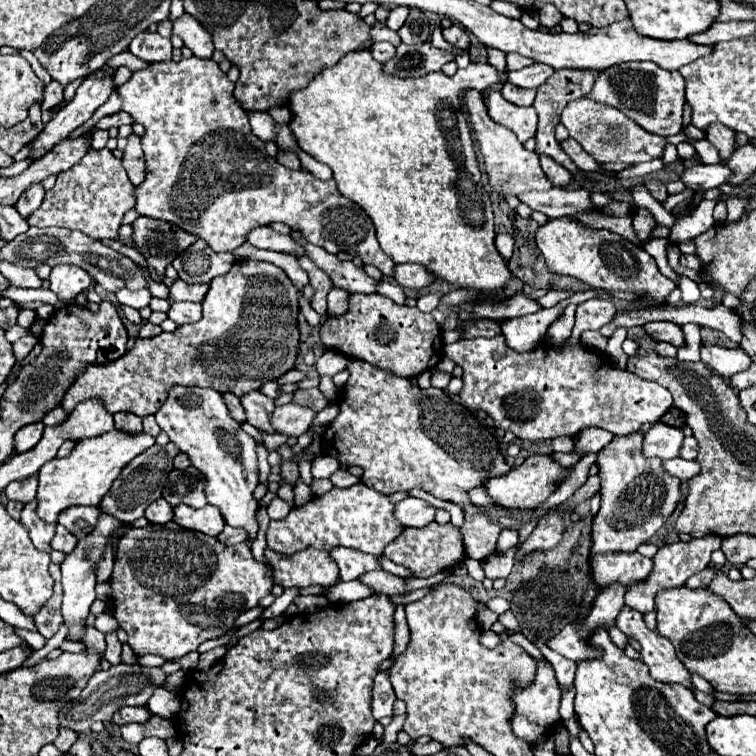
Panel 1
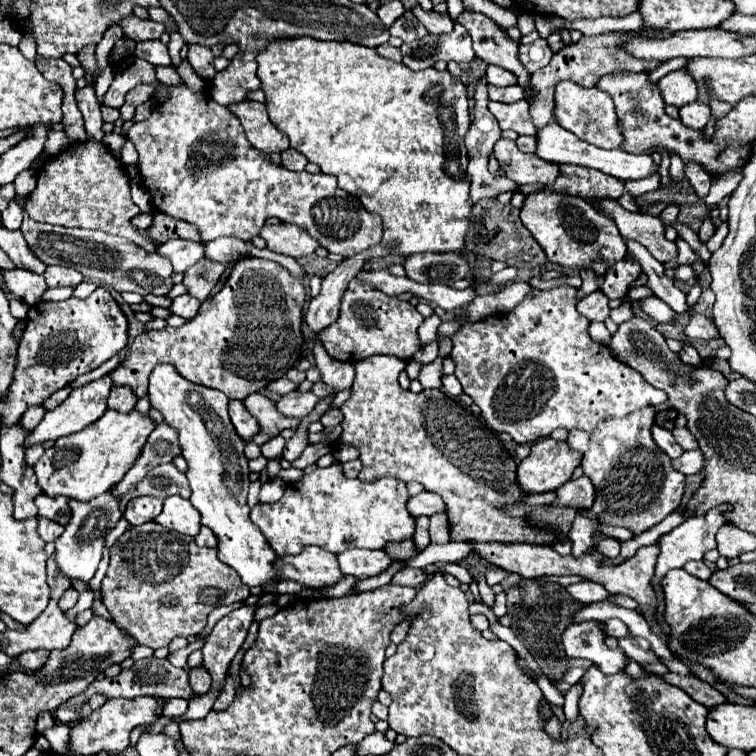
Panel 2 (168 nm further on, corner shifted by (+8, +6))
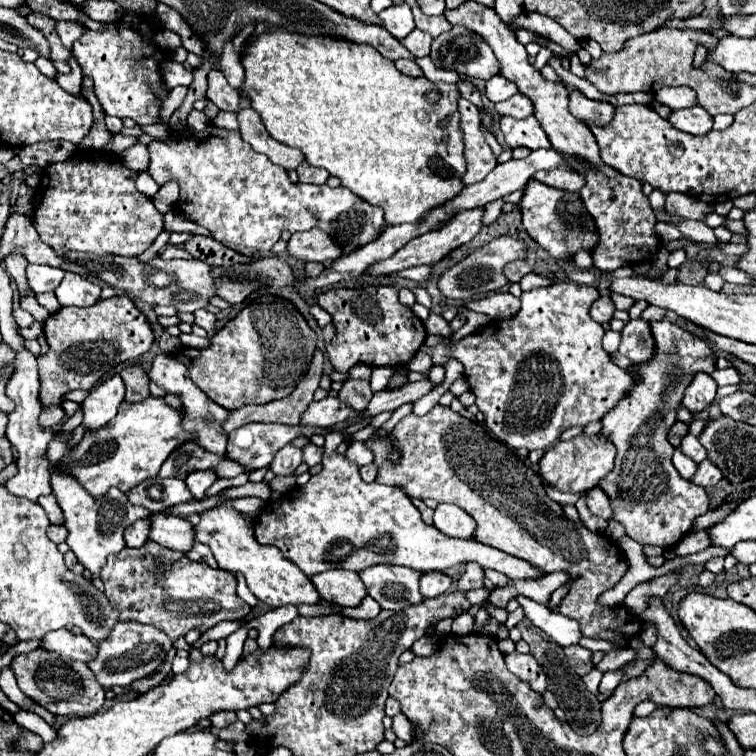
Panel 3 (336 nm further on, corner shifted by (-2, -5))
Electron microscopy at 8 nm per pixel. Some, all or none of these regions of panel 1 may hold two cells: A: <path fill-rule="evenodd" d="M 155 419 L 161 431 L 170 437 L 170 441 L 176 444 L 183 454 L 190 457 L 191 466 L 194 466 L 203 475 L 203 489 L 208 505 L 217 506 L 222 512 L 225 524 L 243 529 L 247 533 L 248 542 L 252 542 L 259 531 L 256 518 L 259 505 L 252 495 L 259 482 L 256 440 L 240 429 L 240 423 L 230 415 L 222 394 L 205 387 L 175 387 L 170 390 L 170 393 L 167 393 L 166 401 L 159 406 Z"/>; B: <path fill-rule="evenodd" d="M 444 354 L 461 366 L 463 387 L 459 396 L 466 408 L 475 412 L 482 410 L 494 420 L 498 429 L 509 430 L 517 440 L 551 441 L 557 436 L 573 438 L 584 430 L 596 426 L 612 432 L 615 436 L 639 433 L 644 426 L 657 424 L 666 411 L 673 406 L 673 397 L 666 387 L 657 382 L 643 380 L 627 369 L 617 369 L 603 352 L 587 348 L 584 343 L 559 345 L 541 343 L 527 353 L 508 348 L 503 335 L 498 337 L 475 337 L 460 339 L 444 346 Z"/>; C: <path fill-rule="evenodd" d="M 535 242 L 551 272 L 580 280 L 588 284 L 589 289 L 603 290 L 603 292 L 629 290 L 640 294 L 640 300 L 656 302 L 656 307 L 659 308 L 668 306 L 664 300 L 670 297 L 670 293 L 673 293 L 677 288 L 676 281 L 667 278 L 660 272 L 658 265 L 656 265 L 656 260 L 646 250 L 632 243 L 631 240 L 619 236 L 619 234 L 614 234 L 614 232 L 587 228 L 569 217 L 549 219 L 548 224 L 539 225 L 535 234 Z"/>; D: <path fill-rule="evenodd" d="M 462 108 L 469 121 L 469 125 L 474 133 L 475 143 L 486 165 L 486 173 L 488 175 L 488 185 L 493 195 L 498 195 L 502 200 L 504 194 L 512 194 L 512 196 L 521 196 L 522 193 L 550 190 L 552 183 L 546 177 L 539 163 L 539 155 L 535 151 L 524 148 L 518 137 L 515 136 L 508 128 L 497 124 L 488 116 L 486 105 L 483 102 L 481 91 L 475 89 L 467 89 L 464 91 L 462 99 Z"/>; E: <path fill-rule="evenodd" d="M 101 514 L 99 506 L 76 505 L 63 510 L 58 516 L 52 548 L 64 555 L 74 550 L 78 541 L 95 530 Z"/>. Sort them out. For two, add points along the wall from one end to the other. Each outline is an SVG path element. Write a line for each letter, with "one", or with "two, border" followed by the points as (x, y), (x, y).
A: one
B: one
C: one
D: one
E: two, border (57, 524), (63, 525), (78, 540)

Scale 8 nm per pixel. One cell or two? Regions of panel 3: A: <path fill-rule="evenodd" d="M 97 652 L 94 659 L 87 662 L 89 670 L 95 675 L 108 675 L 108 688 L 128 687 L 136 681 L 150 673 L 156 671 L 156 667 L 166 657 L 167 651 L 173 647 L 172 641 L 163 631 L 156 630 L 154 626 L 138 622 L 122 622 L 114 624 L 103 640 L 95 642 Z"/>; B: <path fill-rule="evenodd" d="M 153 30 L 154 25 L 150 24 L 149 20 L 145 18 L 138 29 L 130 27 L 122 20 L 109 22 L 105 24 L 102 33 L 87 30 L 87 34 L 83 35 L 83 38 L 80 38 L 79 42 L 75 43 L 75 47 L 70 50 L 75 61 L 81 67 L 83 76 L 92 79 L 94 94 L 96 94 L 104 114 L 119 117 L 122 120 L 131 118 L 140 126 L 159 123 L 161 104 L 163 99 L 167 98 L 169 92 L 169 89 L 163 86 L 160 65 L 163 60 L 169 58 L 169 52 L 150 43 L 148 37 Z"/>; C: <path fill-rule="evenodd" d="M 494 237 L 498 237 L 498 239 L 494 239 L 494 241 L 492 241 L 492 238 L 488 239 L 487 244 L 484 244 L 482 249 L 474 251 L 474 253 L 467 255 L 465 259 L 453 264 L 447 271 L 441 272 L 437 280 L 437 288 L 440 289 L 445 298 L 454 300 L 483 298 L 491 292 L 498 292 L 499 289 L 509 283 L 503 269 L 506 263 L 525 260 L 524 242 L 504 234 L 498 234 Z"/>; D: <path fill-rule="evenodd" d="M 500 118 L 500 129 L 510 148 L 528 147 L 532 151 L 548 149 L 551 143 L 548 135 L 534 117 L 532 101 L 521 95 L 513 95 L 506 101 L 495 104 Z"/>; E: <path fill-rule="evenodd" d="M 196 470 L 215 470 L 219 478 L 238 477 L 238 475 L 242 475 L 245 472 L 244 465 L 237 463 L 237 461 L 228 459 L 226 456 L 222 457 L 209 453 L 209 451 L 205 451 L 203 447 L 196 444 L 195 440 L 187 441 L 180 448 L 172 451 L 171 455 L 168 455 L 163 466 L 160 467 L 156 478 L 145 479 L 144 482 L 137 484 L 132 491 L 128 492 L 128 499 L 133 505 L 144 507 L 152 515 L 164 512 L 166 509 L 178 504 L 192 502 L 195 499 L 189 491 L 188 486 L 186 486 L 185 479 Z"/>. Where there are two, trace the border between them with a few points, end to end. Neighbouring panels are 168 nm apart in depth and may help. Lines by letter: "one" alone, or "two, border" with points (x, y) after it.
A: one
B: one
C: one
D: two, border (532, 114), (522, 118), (508, 115), (501, 116)
E: two, border (157, 477), (174, 476), (184, 480)

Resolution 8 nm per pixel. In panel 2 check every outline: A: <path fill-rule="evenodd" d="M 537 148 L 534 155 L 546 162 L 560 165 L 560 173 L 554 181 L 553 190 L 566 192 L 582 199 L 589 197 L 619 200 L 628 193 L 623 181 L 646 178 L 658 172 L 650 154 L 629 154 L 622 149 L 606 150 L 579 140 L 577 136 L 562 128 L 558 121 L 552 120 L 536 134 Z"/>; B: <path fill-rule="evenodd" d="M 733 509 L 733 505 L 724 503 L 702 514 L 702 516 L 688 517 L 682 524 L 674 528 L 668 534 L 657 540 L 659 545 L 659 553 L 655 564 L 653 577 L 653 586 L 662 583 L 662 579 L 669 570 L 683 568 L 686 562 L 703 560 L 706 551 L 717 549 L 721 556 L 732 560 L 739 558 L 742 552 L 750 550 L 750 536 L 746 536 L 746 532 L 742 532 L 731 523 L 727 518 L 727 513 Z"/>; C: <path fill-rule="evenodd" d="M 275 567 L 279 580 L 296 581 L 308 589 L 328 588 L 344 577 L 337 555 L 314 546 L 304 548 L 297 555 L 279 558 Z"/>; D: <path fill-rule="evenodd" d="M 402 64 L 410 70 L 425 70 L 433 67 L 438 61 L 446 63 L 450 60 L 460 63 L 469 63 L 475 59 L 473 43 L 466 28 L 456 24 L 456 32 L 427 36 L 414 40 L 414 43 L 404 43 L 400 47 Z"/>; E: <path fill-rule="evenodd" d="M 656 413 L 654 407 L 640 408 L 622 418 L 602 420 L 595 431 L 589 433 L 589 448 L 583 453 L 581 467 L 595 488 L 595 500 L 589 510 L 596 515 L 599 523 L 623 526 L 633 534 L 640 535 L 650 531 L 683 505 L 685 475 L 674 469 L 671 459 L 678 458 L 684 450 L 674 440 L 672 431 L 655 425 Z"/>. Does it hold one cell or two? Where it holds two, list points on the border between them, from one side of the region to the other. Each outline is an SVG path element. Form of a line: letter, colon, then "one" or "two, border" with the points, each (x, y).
A: two, border (560, 165), (562, 163), (569, 163), (594, 167), (622, 181)
B: two, border (730, 523), (724, 524), (715, 533), (717, 548)
C: one
D: one
E: two, border (655, 425), (650, 430), (652, 439), (670, 459)

